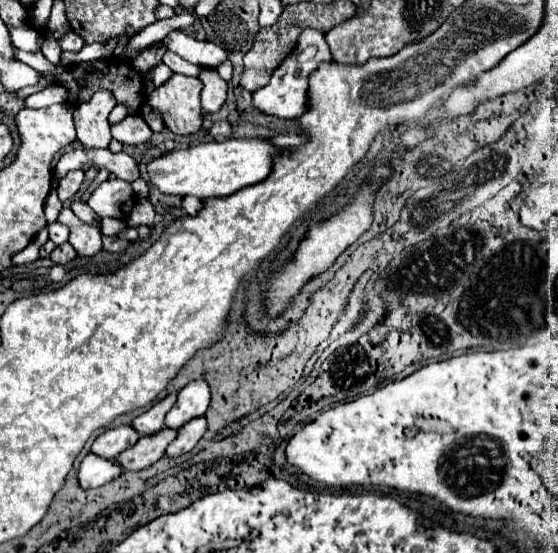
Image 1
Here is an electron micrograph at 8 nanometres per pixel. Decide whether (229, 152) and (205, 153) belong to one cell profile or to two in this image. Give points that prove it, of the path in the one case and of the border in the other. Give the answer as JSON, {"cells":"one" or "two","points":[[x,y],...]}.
{"cells":"one","points":[[217,152]]}

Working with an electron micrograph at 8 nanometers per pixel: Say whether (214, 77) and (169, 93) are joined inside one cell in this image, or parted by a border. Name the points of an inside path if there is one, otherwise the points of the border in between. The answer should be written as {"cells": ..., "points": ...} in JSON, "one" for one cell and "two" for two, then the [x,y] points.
{"cells":"two","points":[[199,77],[199,79],[204,83],[203,90],[201,91],[201,105],[203,111],[207,115]]}

